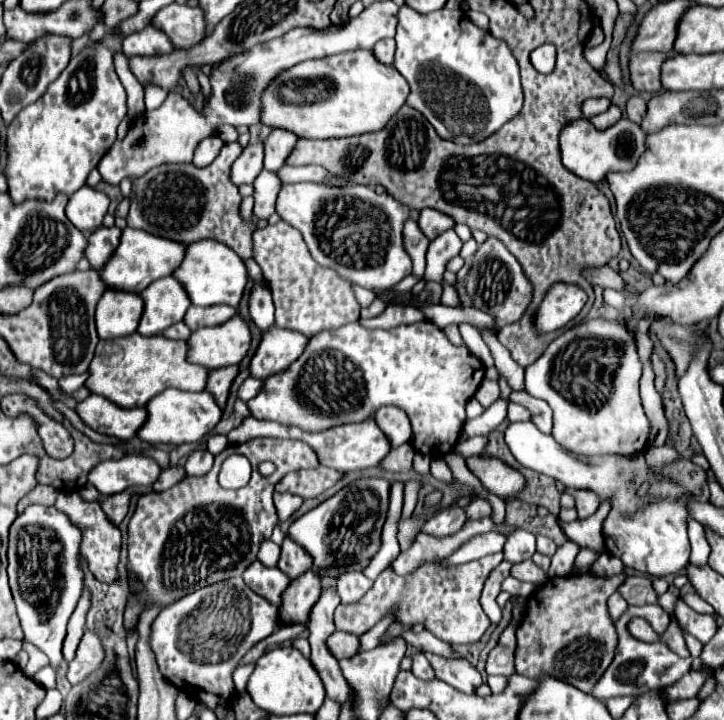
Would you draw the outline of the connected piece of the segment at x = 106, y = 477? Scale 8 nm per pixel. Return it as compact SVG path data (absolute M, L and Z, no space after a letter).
M126 454L118 460L100 462L89 473L88 481L101 494L117 494L129 486L151 486L159 474L161 468L155 460L143 455Z

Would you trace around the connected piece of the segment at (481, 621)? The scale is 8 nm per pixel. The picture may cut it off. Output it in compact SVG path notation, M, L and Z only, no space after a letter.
M503 552L459 564L459 566L441 566L441 560L421 562L411 574L397 576L391 570L385 570L375 580L373 588L355 604L339 604L335 610L335 626L351 634L365 634L371 630L383 616L393 614L395 622L403 626L423 624L431 634L449 644L475 644L489 628L489 618L483 612L479 598L483 584L491 570L503 560Z

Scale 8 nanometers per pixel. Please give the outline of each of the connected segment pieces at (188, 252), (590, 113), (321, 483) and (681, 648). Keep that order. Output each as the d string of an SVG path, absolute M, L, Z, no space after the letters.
M199 240L191 242L185 248L185 258L181 266L173 272L173 278L183 284L193 306L211 306L211 304L237 306L247 282L247 268L229 246L211 240Z
M604 97L587 99L582 104L582 114L585 118L589 119L607 110L610 104L611 101Z
M317 466L313 470L297 470L297 472L285 474L277 482L275 490L277 492L291 492L291 494L297 494L303 500L307 500L307 498L315 498L315 496L323 494L325 490L335 486L341 478L343 476L337 474L337 470Z
M674 614L670 615L670 624L666 631L661 635L660 639L667 644L670 650L681 658L690 656L683 638L682 629L679 627Z

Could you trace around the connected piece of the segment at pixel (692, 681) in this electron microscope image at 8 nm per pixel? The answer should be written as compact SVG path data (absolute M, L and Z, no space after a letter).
M693 670L687 672L673 688L671 688L671 686L665 688L669 702L671 702L671 700L677 700L677 698L691 698L691 696L697 696L699 690L701 690L701 686L705 684L705 678L707 678L705 672L693 672Z

